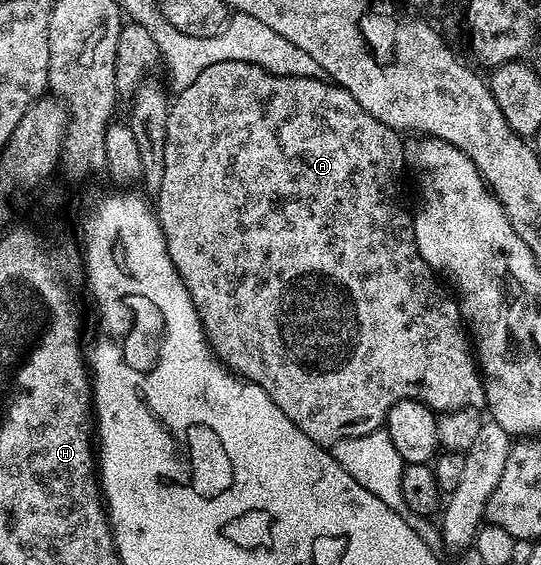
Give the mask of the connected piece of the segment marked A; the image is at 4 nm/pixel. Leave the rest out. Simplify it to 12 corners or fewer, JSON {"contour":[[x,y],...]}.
{"contour":[[211,65],[155,210],[214,356],[332,449],[485,402],[402,136]]}

